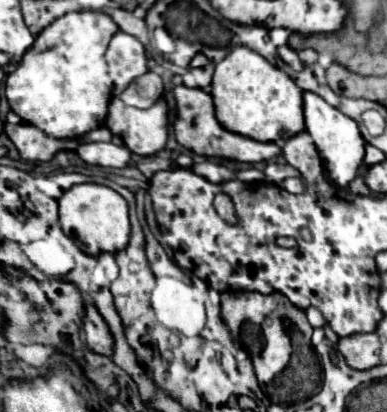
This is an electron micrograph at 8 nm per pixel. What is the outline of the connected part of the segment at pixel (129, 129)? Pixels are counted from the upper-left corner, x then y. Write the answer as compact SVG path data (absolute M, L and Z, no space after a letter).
M118 98L110 102L106 126L120 136L130 152L150 156L164 150L168 140L168 106L158 98L150 108L138 110L124 106Z

